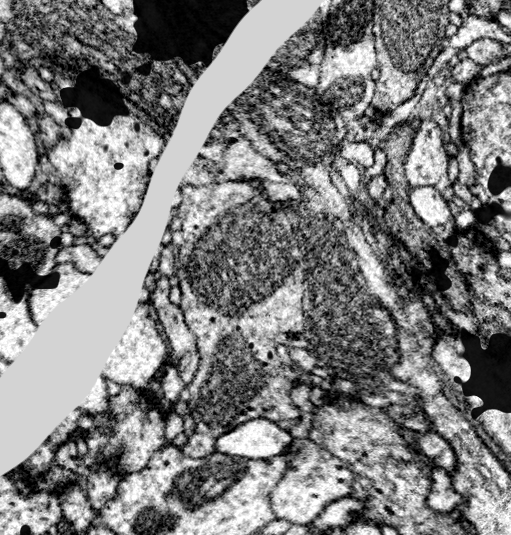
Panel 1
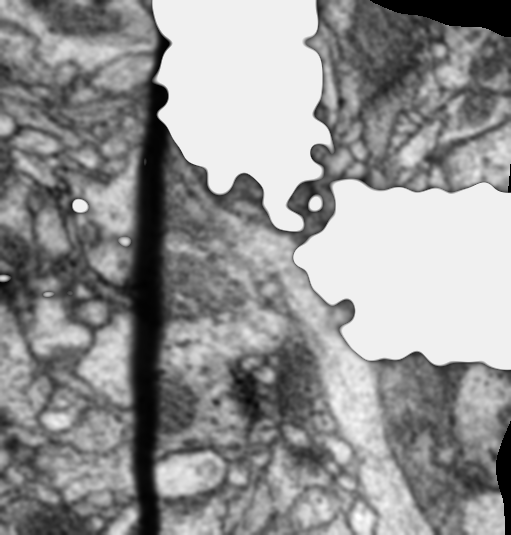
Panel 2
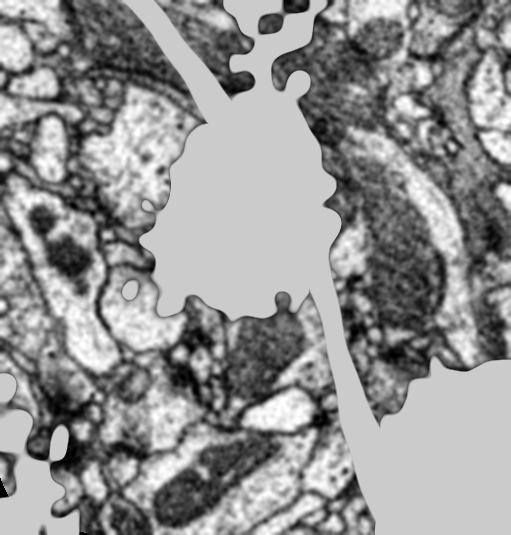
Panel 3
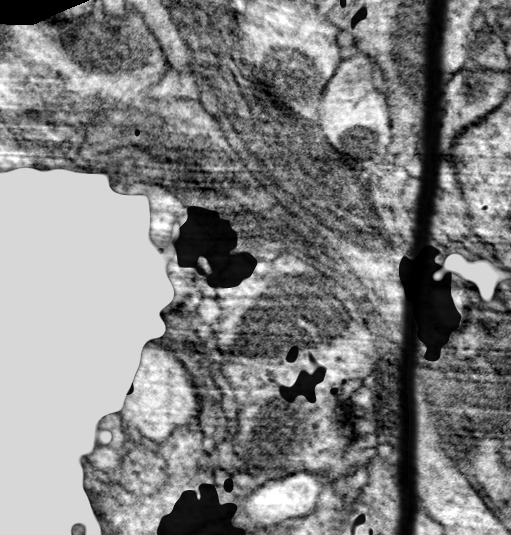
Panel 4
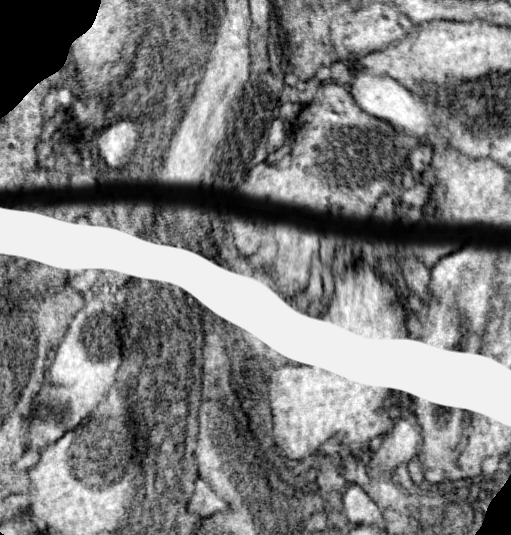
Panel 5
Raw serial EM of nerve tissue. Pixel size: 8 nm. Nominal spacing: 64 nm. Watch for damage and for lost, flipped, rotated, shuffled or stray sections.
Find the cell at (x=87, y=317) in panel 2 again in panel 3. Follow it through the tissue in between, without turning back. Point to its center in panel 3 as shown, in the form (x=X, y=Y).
(x=117, y=254)

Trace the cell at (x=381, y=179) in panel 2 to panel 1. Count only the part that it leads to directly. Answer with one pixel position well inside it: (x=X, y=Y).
(x=429, y=206)

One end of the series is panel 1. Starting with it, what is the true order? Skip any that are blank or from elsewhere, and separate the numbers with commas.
1, 3, 5, 4, 2

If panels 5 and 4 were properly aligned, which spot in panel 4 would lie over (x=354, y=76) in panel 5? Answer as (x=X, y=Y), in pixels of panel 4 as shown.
(x=335, y=493)

